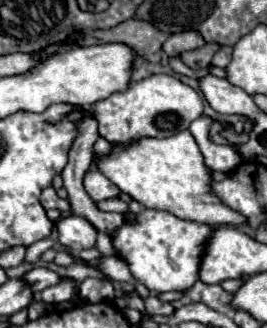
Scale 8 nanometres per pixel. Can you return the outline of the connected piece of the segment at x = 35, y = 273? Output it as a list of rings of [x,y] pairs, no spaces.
[[[33,268],[33,270],[25,272],[25,274],[21,276],[21,280],[27,282],[29,288],[37,294],[37,292],[41,292],[41,290],[47,288],[47,286],[57,284],[57,282],[61,280],[61,276],[57,276],[57,274],[51,272],[49,268]]]

